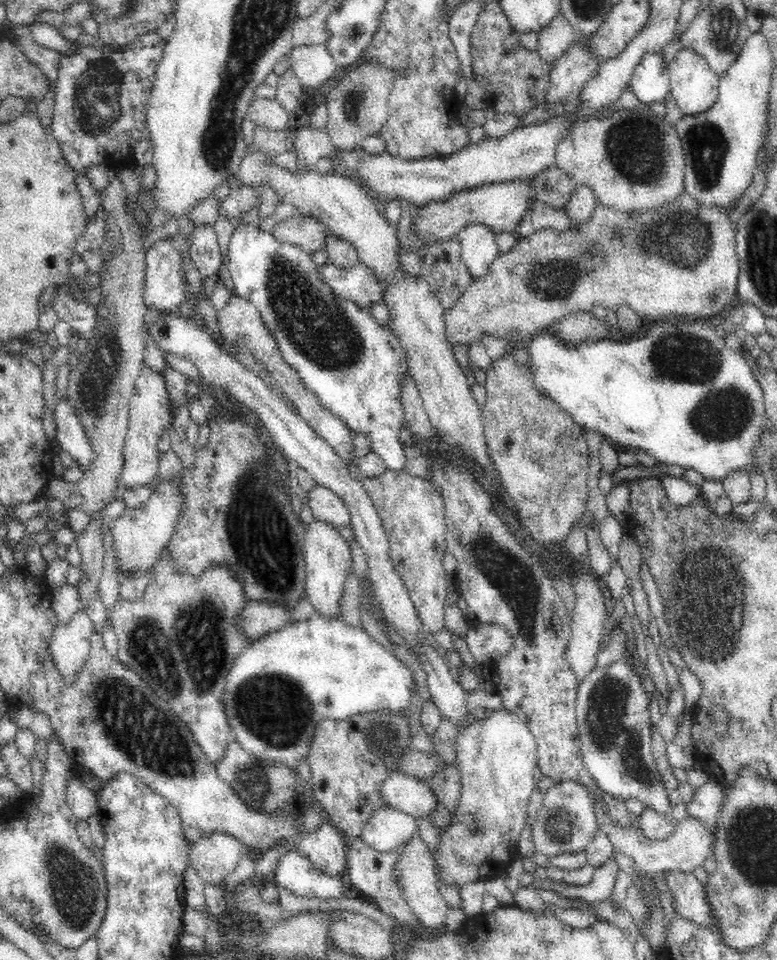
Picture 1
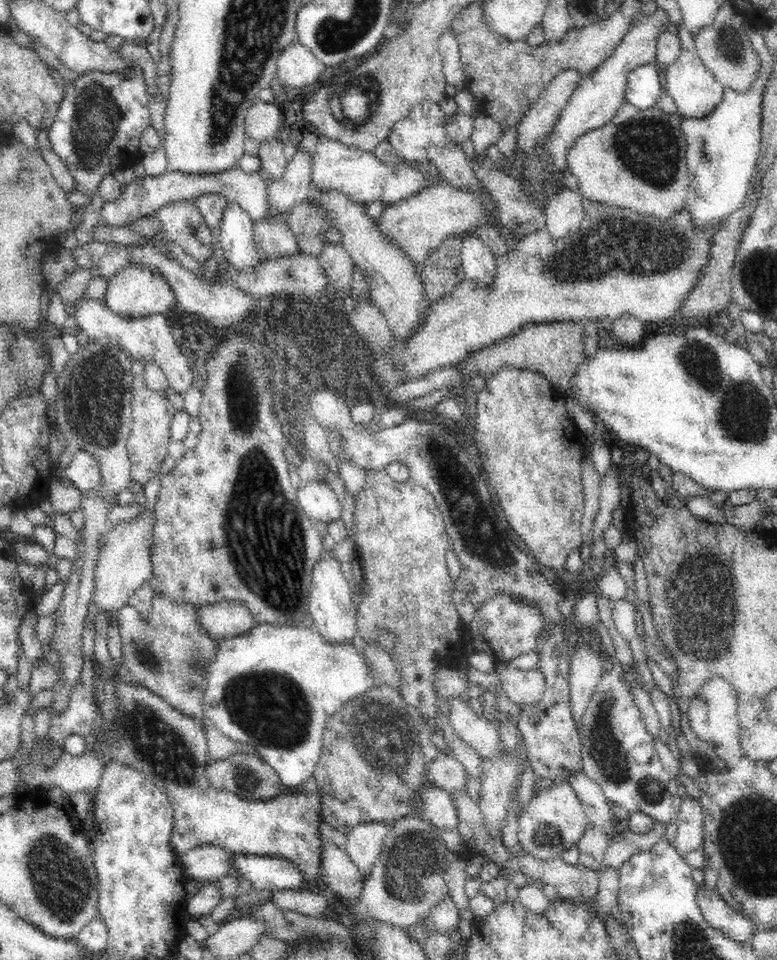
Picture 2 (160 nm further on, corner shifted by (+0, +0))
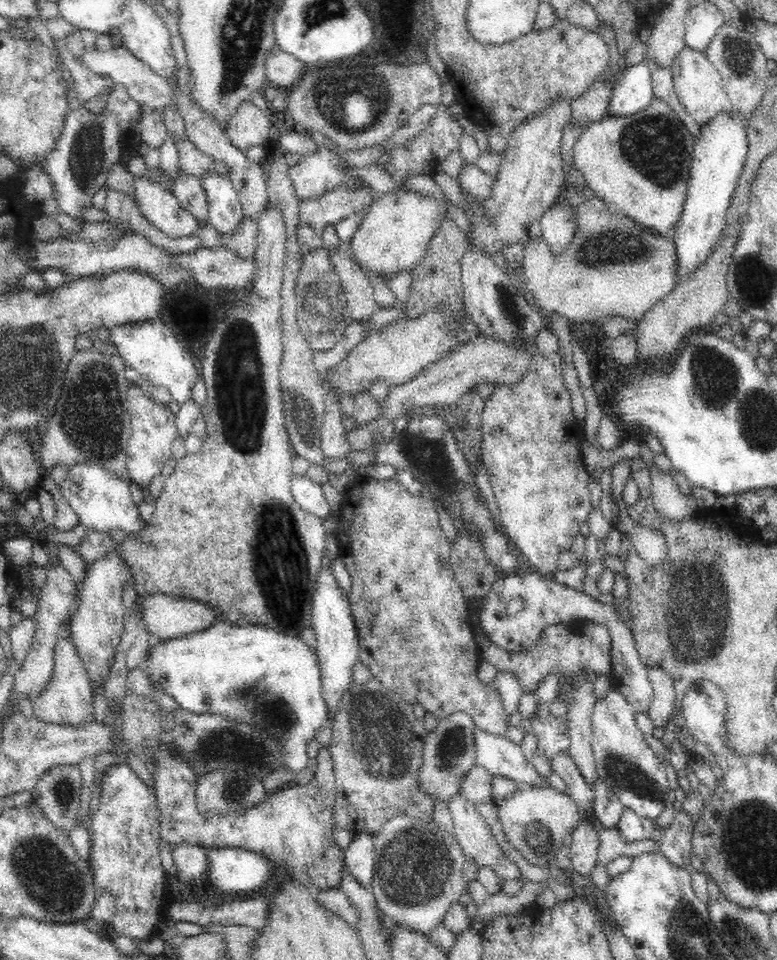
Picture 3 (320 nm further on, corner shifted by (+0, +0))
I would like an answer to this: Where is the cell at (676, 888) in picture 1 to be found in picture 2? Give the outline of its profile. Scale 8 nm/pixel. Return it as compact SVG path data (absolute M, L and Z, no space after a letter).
M705 886L696 887L695 896L700 913L711 928L722 931L733 941L746 941L754 936L756 930L752 921L732 911L720 898L718 892L707 890Z

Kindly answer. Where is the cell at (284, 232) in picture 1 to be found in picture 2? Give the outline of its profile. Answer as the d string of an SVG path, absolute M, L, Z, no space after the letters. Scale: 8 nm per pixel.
M288 221L254 222L254 239L258 247L262 247L270 257L296 256L302 253L300 241Z

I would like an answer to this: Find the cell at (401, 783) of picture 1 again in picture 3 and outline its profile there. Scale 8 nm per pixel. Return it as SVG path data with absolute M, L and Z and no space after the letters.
M458 794L452 795L445 803L448 805L448 810L450 810L453 818L452 833L456 837L456 841L459 843L466 857L477 860L480 867L489 867L496 873L497 877L506 878L507 880L522 878L522 873L519 868L509 858L506 858L502 848L498 846L488 824L482 815L478 813L477 805Z

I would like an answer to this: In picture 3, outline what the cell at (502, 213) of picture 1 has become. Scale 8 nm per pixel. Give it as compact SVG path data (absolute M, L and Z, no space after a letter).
M395 189L376 195L363 216L356 232L350 238L355 262L366 272L377 271L392 275L411 270L428 254L428 244L438 232L440 224L448 218L450 199L422 196L412 190Z

